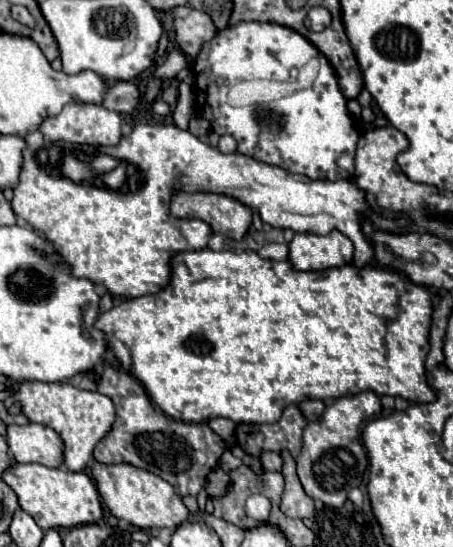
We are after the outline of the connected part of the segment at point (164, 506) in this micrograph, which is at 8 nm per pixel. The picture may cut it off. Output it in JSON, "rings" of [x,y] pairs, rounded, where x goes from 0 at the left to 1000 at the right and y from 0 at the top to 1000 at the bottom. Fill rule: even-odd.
{"rings":[[[205,846],[201,865],[205,865],[214,894],[219,894],[232,923],[245,931],[245,938],[307,967],[395,963],[417,945],[417,934],[404,923],[404,912],[382,898],[382,890],[364,876],[355,876],[351,868],[342,868],[333,861],[294,854],[285,846],[263,846],[263,850]]]}

